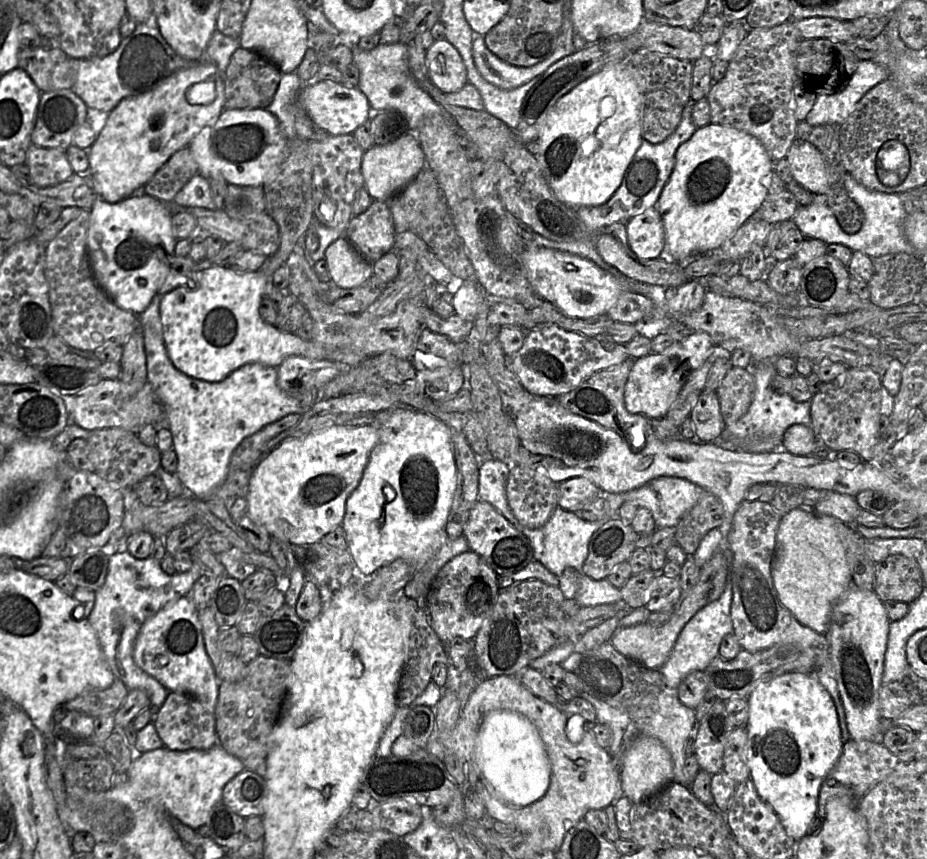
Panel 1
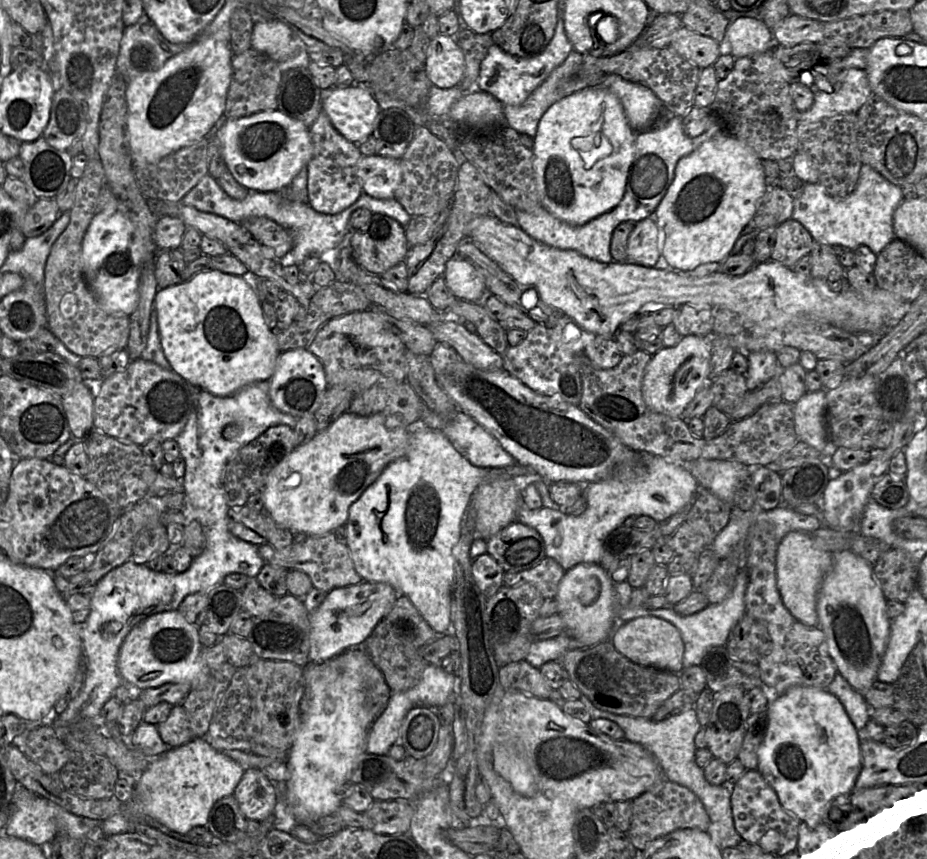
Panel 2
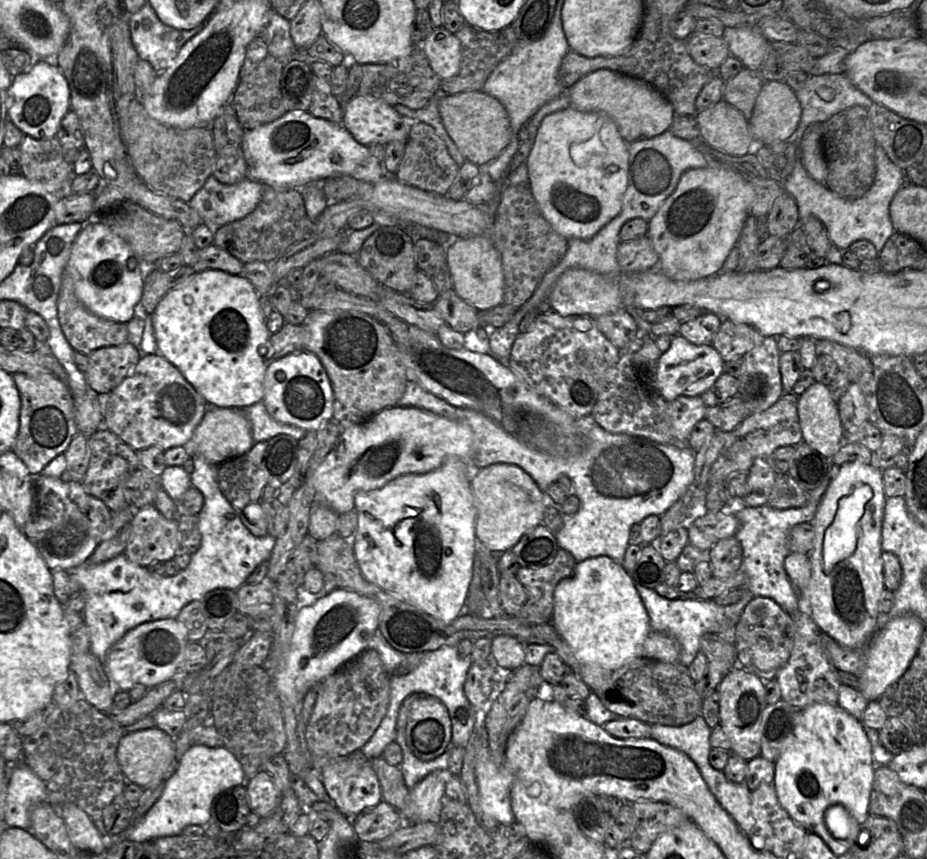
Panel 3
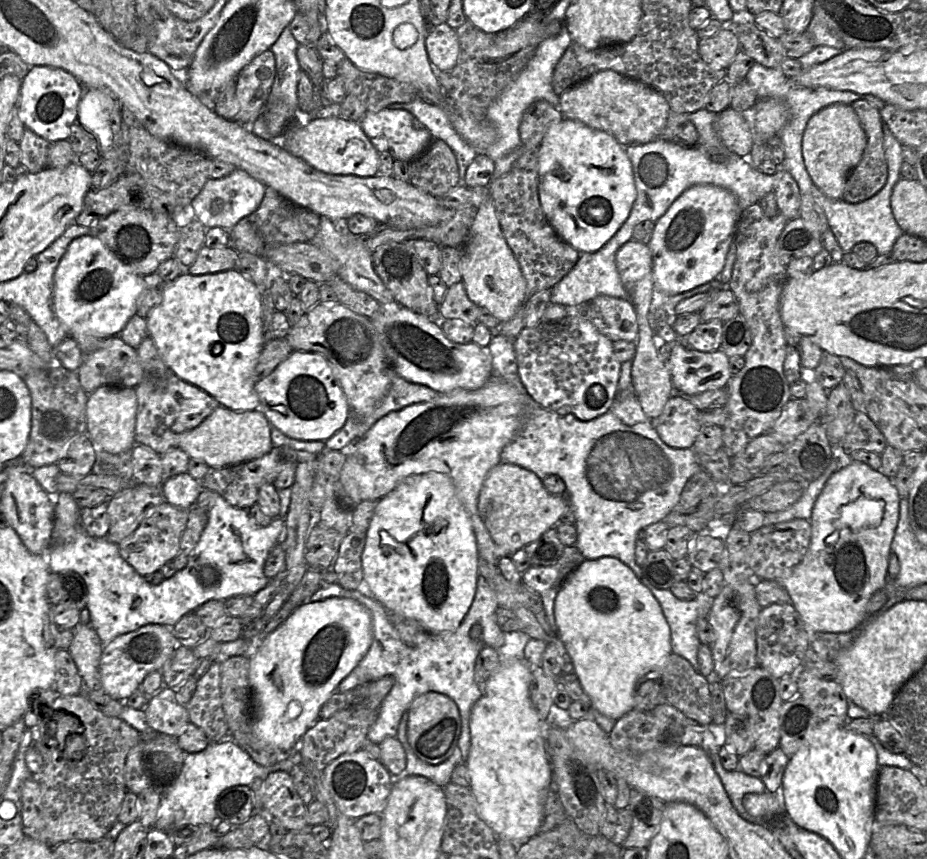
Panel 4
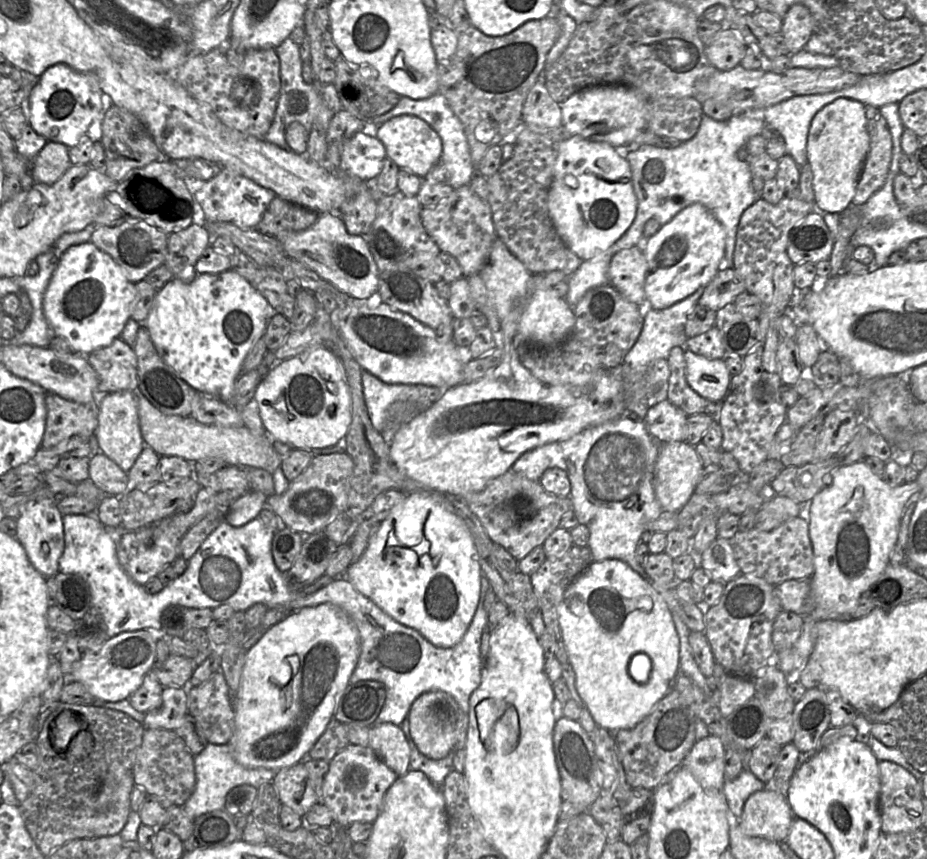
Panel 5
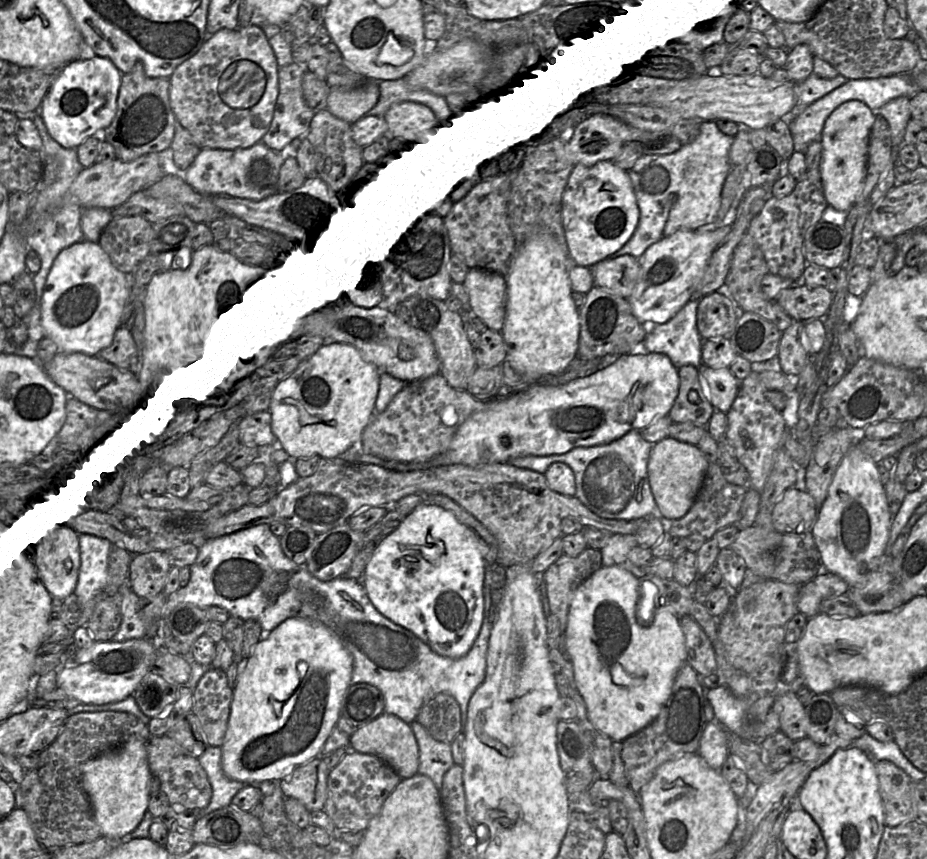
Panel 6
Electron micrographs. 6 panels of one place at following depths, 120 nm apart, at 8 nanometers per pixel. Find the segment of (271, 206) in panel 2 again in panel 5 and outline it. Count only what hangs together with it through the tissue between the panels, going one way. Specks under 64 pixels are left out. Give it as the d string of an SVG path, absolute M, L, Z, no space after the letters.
M222 167L221 171L207 181L195 181L193 195L200 206L205 223L230 222L243 229L253 229L260 223L275 193L235 170Z

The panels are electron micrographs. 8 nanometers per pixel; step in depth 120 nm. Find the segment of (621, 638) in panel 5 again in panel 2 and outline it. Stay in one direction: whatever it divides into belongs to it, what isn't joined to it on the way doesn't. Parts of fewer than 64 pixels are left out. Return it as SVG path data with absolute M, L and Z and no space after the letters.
M581 563L567 570L556 595L557 614L561 616L566 627L564 634L579 640L585 646L610 640L616 621L614 584L610 574L596 563Z

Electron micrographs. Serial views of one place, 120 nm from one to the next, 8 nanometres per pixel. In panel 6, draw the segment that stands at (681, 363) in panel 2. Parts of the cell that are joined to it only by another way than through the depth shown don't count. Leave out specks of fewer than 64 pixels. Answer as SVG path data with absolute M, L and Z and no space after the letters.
M702 364L698 370L705 396L715 409L726 414L738 394L741 381L734 376L729 368L714 370Z

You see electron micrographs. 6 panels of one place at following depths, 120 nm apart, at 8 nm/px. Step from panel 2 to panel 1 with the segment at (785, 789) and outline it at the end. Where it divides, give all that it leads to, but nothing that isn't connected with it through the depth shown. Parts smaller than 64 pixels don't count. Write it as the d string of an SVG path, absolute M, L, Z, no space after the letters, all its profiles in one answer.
M790 672L760 684L748 697L749 718L746 746L750 779L759 795L780 818L787 834L797 842L808 834L816 819L820 787L837 763L843 741L834 701L812 674Z

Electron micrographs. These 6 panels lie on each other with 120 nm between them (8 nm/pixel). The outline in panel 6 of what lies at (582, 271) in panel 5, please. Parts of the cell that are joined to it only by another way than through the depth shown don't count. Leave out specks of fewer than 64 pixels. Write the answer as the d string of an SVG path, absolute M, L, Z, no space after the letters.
M702 120L697 136L674 152L642 154L627 170L639 208L639 221L630 239L608 258L632 255L640 258L646 249L679 230L714 225L721 194L730 169L729 151L733 137L722 133L714 121Z

